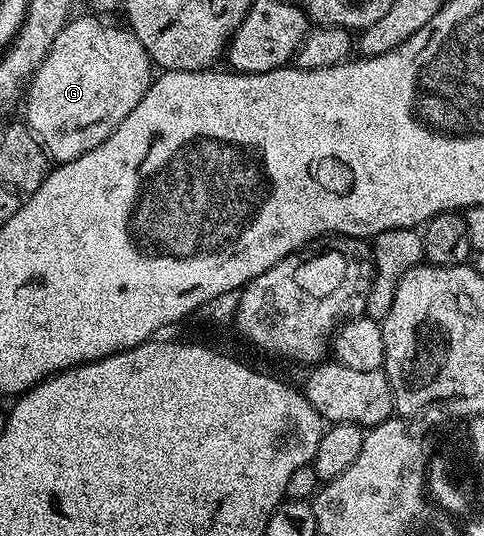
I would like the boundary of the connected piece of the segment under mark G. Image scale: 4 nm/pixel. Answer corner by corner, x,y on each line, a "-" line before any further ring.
75,16
68,21
57,40
53,40
45,60
35,69
25,90
25,121
35,137
43,143
48,159
56,163
72,162
77,160
77,156
85,156
85,152
97,148
97,144
107,139
117,128
117,124
121,124
121,120
125,120
125,116
129,116
129,112
133,112
133,108
141,104
141,96
145,96
153,81
151,57
130,28
110,26
107,23
110,21
99,16
86,17

